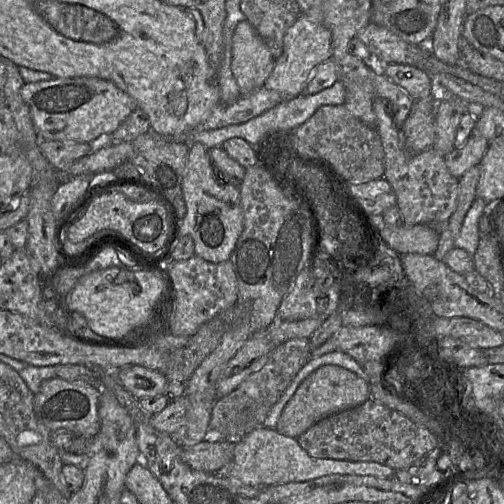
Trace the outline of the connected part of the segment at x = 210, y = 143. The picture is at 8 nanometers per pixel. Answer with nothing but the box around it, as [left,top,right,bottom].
[191,80,345,155]

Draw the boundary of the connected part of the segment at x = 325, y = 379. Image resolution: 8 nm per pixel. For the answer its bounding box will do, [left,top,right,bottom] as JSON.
[275,366,369,440]

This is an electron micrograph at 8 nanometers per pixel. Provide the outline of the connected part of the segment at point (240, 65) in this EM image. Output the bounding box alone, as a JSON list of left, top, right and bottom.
[231,20,275,94]

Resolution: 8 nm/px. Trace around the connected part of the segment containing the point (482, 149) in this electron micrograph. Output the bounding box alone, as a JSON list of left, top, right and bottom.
[444,131,488,179]

